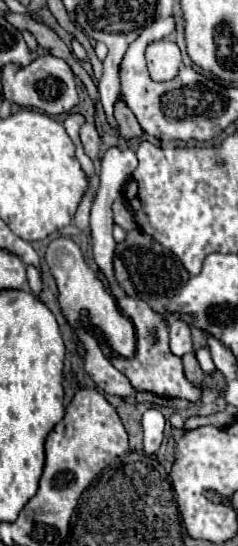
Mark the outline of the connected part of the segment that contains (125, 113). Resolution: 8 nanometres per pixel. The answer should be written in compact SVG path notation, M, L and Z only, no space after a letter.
M121 97L115 101L113 109L115 109L115 119L117 119L117 123L119 123L121 135L123 135L125 139L135 139L135 137L141 137L141 135L143 135L139 123L137 123L137 119L135 119L135 115L131 113L131 109L127 107L127 103L125 103Z

